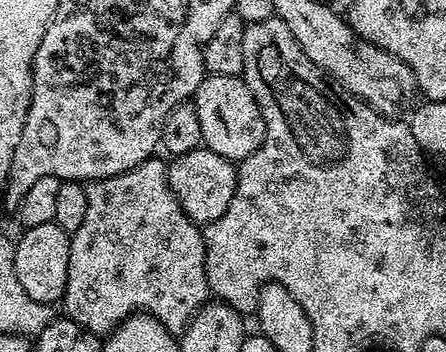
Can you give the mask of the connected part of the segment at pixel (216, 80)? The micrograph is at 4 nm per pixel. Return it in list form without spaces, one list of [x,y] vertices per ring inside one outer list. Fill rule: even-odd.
[[[206,75],[191,97],[199,114],[201,142],[215,154],[240,162],[255,154],[265,137],[263,114],[241,76]]]

